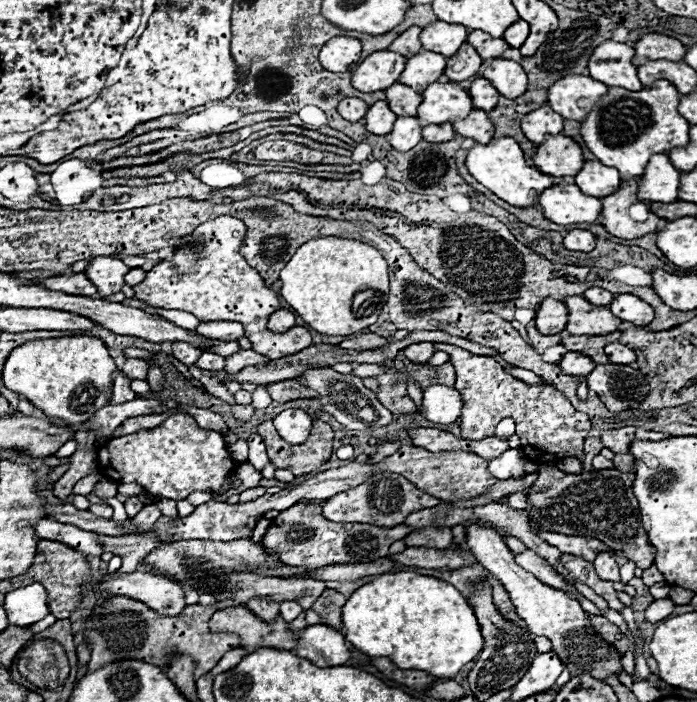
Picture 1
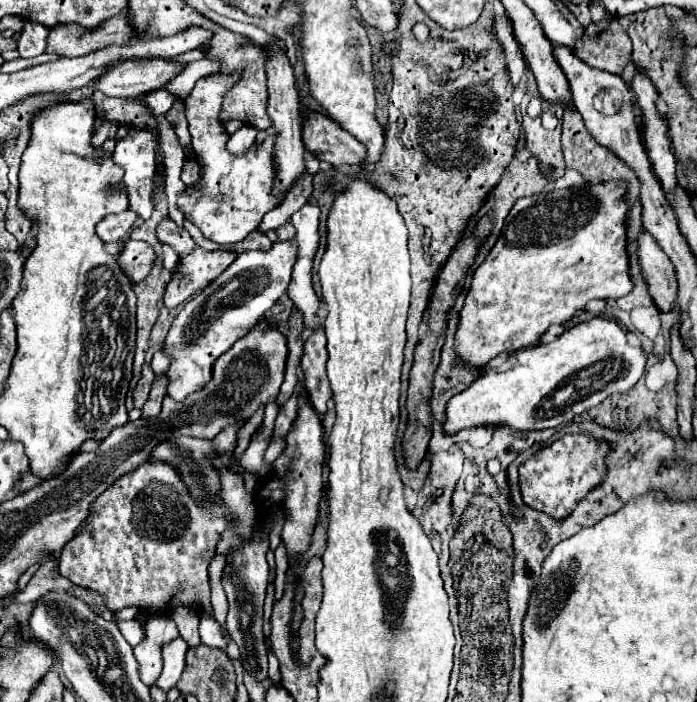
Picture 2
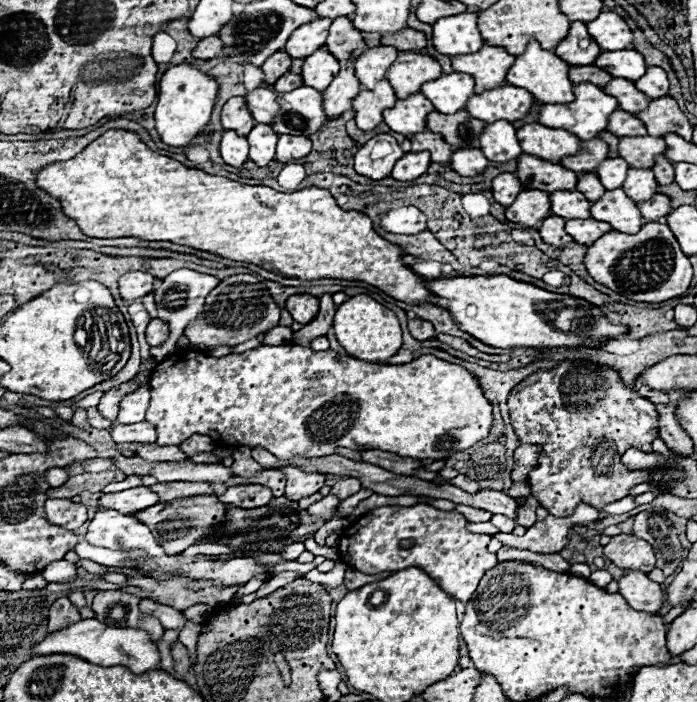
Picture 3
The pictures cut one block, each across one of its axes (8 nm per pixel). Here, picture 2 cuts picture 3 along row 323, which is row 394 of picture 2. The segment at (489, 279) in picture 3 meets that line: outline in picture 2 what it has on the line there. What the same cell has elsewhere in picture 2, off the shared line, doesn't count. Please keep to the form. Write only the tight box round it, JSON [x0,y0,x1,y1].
[442,318,646,436]

